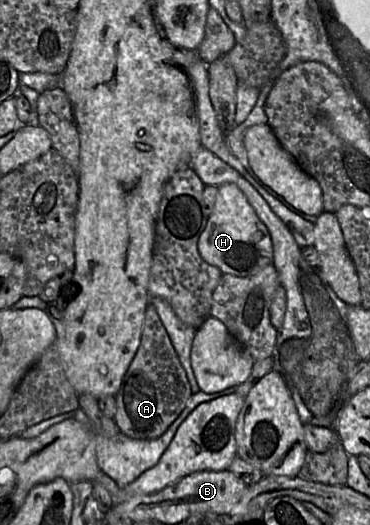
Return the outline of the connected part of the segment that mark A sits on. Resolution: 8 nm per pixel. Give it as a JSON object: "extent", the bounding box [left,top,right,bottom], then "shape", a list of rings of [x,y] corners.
{"extent":[114,303,192,439],"shape":[[[148,303],[138,350],[115,394],[114,421],[130,438],[155,439],[161,436],[184,409],[192,395],[186,372],[152,303]]]}

